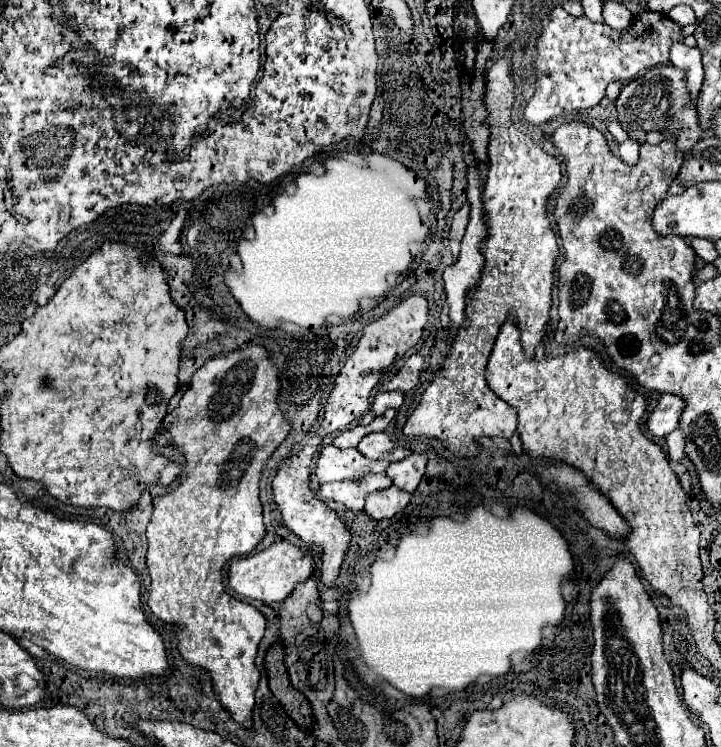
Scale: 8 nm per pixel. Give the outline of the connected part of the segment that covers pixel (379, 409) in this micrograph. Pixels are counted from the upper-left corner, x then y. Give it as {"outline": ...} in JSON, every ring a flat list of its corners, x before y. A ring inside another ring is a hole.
{"outline":[[379,392,373,400,373,406,371,406,371,412,375,416,381,416,385,410,389,408,399,408,403,404,403,394,401,392]]}

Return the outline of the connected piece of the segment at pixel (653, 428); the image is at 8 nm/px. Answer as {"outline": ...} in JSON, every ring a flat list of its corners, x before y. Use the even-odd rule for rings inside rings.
{"outline":[[661,394,653,412,647,416,645,428,651,432,651,436,663,438,669,432,677,428,677,420,681,416,681,398,673,394]]}

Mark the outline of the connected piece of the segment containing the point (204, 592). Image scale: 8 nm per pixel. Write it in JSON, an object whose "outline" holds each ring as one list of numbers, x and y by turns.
{"outline":[[259,346,211,358,195,372,177,410,161,426,165,442,183,452,185,472,179,488,153,498,153,516,147,526,147,570,151,576,147,604,161,622,177,626,177,648,181,656,191,666,199,666,211,674,215,696,231,718,245,728,253,726,255,690,259,684,255,654,265,632,265,616,255,606,241,604,225,592,223,566,237,554,249,554,265,536,263,508,259,502,261,468,291,428,279,410,277,392,277,368,271,364,267,350]]}

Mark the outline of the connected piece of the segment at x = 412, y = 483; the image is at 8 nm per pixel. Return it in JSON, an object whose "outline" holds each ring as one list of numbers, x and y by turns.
{"outline":[[417,452,401,462,393,462,385,474,391,478,391,482,397,488,401,488,405,492,415,492,419,480,425,474,425,464,427,464,427,454]]}

